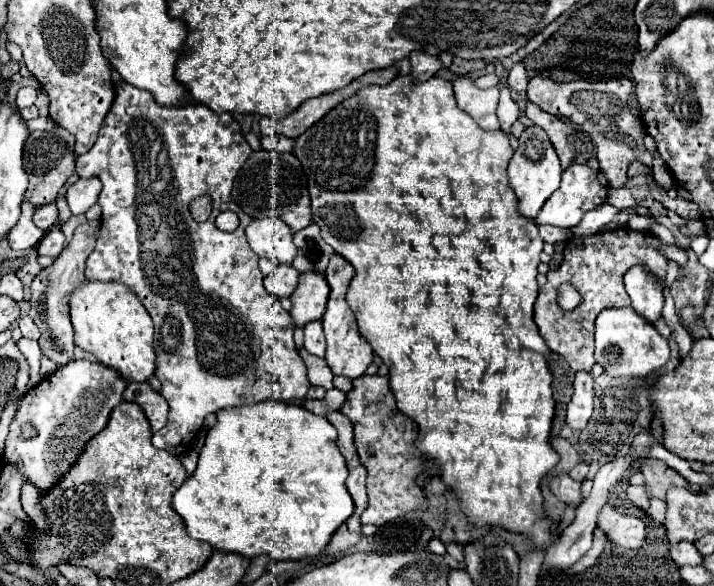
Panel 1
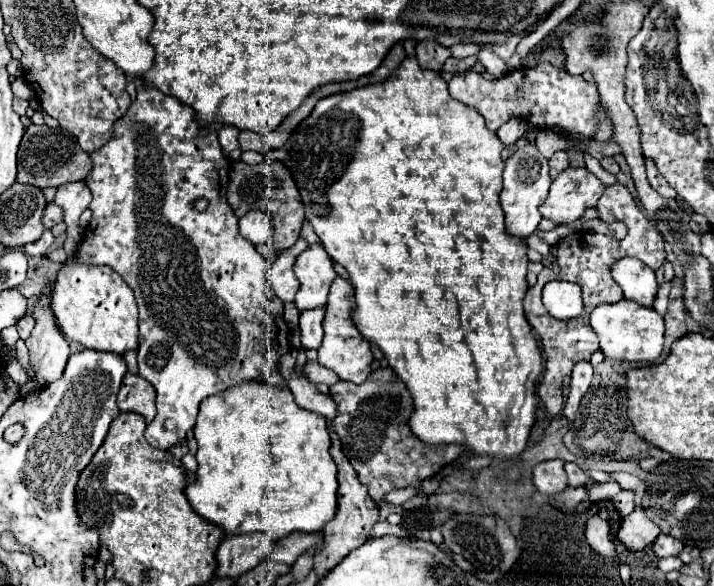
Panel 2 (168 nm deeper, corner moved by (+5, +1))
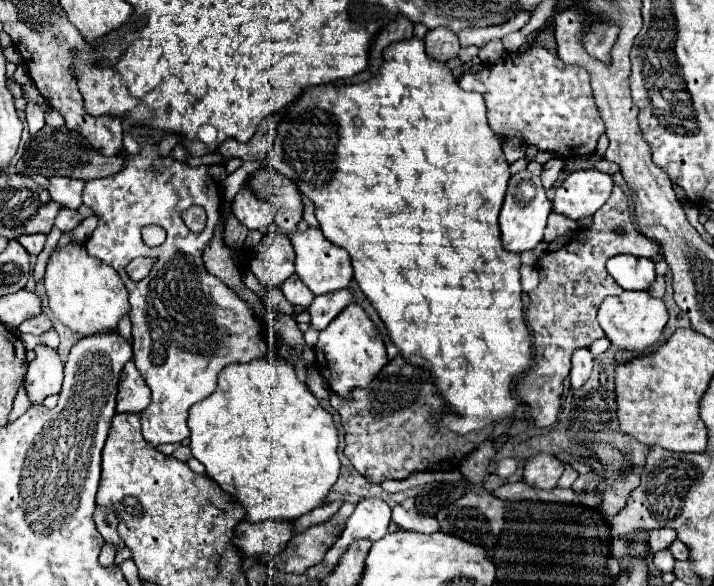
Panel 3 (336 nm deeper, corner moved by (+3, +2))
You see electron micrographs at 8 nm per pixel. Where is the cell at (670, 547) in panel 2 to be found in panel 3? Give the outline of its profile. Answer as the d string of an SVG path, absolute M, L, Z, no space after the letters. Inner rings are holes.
M657 528L657 530L651 530L651 538L649 538L649 546L651 546L651 552L661 552L661 550L667 550L671 546L671 542L675 540L675 532L671 528Z

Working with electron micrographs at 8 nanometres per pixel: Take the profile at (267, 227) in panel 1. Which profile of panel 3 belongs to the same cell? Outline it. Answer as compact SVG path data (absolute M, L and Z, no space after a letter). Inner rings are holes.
M245 184L233 200L233 214L249 230L259 230L263 234L267 234L267 226L273 222L273 206L247 192Z

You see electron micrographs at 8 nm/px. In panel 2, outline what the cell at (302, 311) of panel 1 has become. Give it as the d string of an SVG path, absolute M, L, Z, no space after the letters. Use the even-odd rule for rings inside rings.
M321 243L309 245L295 261L295 273L301 281L301 289L295 297L299 311L315 309L327 303L329 287L337 277L331 257L325 253Z

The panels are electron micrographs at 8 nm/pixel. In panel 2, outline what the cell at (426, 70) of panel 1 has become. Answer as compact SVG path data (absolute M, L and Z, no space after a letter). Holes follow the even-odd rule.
M425 39L417 45L415 49L417 61L423 69L433 69L433 71L441 71L443 63L451 57L451 49L449 47L441 47L437 41L433 39Z

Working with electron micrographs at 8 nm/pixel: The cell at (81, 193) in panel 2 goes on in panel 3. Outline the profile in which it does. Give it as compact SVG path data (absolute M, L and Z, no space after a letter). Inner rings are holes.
M53 176L49 178L49 194L55 202L59 202L65 208L79 208L83 204L83 180L75 180L75 178L59 178Z

